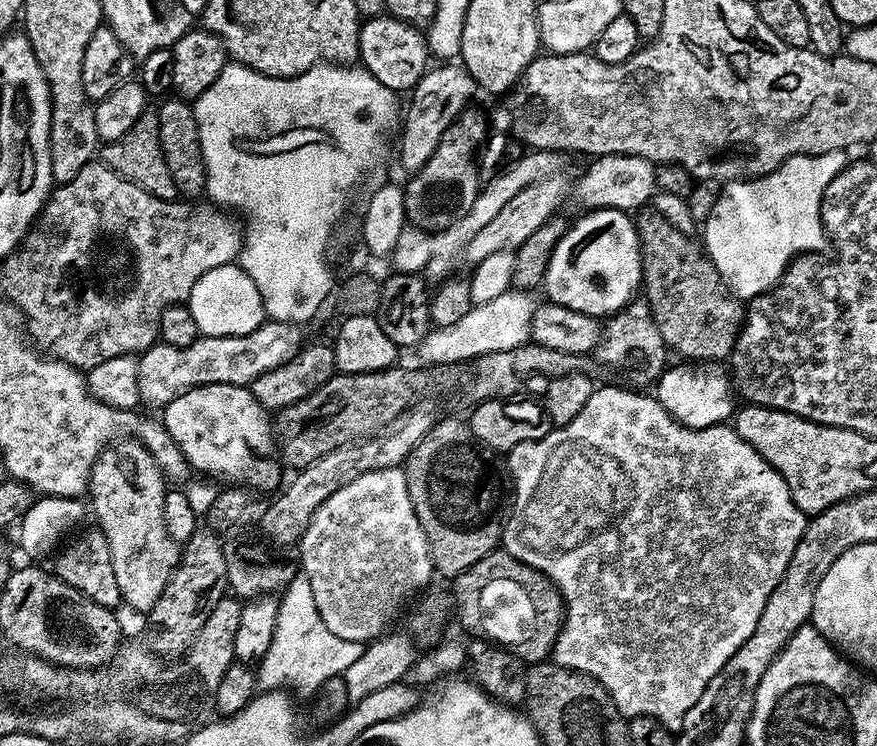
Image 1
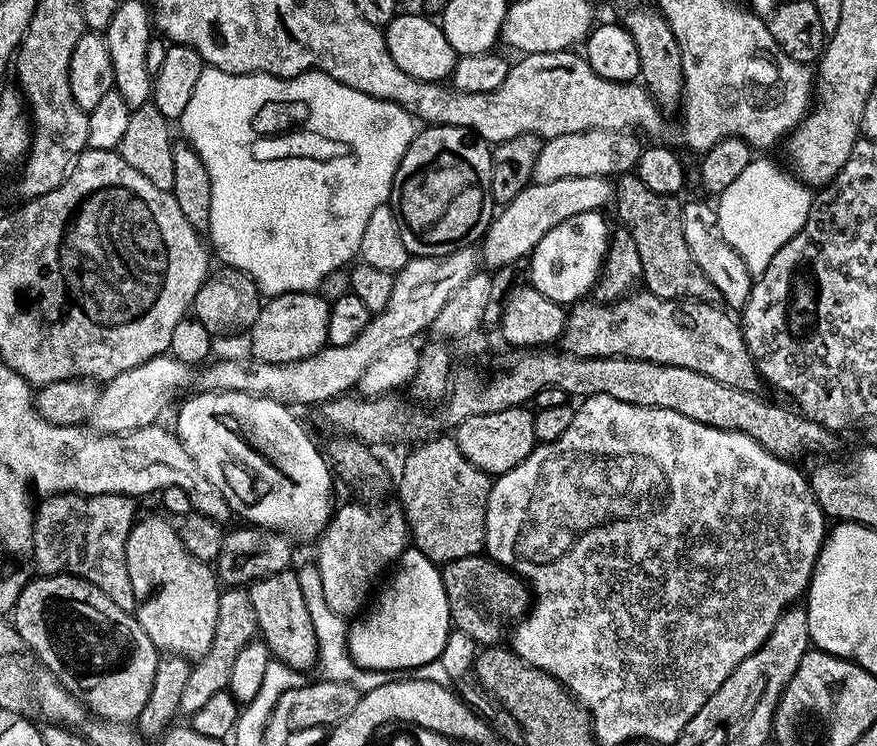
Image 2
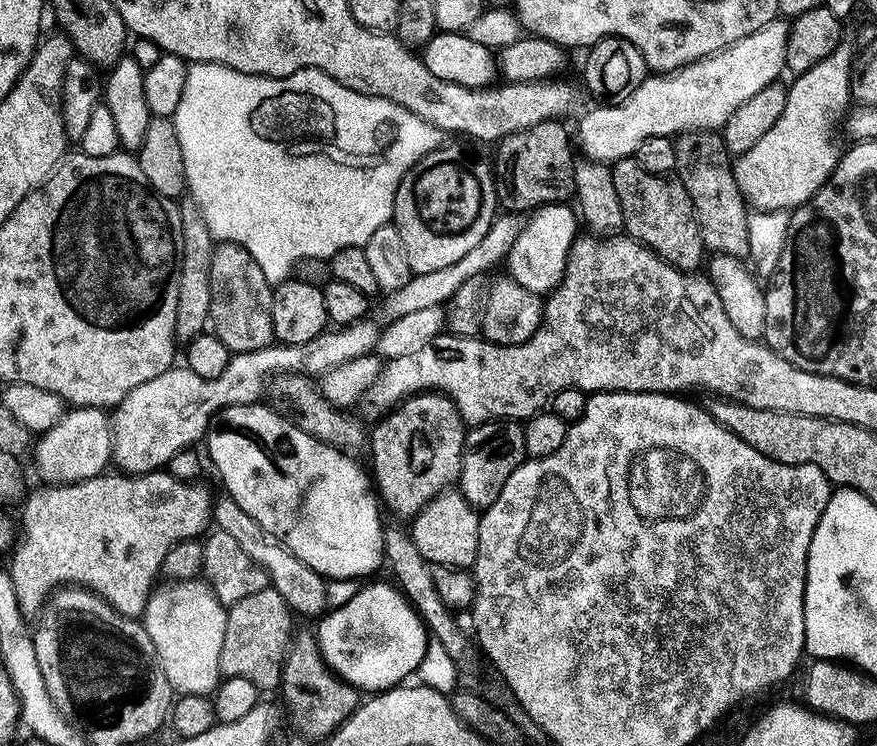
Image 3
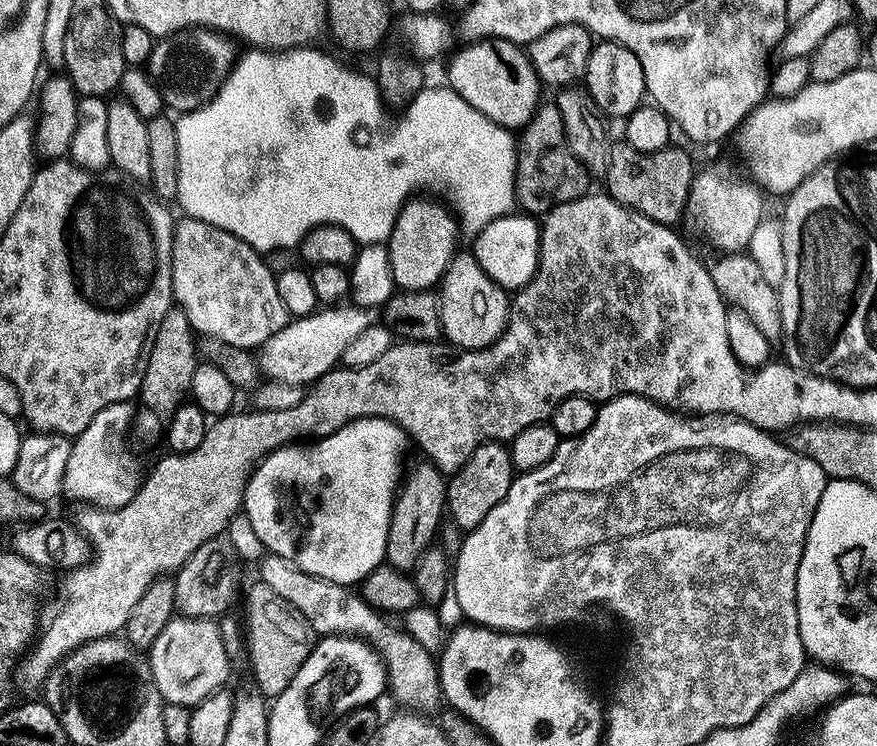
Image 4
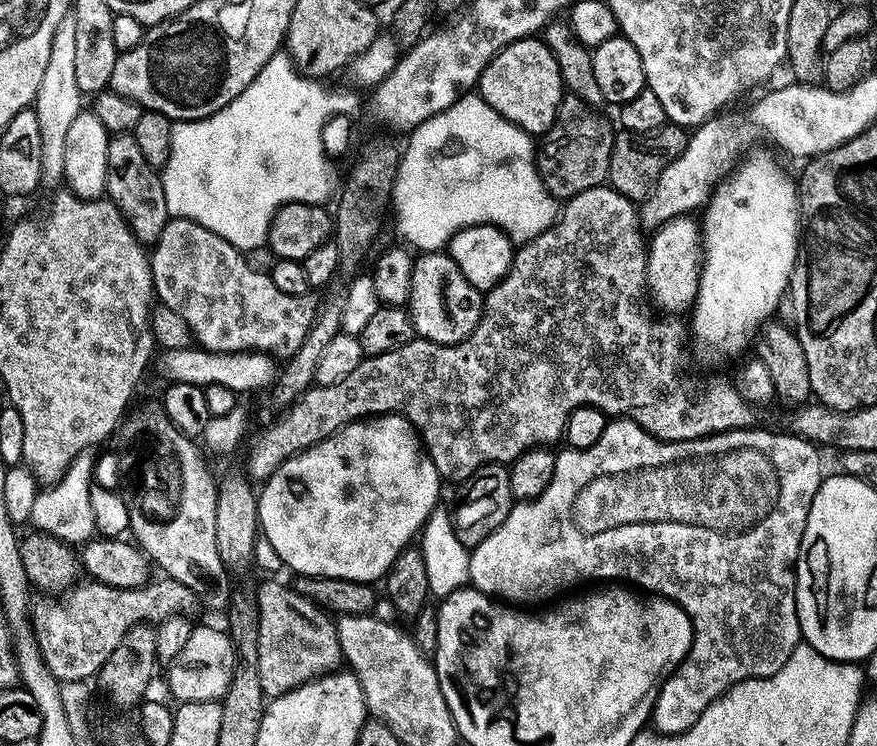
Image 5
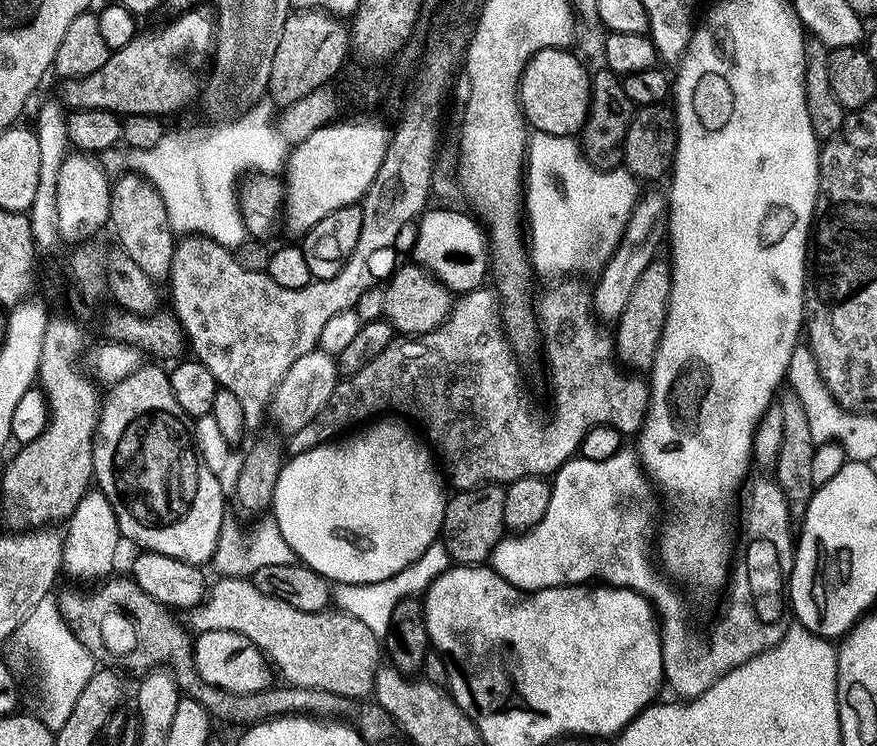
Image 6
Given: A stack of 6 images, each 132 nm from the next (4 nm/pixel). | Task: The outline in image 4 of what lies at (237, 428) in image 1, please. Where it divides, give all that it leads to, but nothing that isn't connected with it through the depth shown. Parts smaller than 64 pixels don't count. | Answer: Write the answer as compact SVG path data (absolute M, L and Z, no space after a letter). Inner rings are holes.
M378 418L355 420L334 434L311 442L288 444L265 456L252 471L242 510L250 518L261 545L271 555L290 558L306 574L339 584L359 585L379 564L385 563L392 503L402 483L400 463L404 460L404 447L409 444L409 437L396 424Z

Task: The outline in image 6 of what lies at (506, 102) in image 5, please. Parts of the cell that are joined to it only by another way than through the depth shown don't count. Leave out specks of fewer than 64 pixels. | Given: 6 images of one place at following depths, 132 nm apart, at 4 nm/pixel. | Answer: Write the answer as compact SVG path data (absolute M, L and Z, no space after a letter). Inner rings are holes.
M566 48L538 50L530 58L520 79L520 108L535 131L575 137L583 128L592 97L592 77L584 67L585 61Z

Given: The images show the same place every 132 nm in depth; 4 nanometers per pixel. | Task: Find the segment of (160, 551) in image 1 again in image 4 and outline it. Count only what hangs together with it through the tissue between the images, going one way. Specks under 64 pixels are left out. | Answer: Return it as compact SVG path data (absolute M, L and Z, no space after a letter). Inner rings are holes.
M177 615L154 638L147 653L148 665L154 674L154 682L165 702L170 704L201 704L211 692L221 691L228 680L230 661L226 646L222 646L220 625L216 620L195 620Z

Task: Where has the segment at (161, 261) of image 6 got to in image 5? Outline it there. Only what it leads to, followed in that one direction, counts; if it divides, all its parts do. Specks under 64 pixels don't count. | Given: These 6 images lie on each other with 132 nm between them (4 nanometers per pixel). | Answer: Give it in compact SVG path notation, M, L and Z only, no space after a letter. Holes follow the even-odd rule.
M131 132L109 135L106 162L108 163L107 199L115 202L120 213L126 218L130 230L140 239L141 244L155 245L170 219L161 173L152 168L150 162L146 162L146 157L142 155L142 150Z

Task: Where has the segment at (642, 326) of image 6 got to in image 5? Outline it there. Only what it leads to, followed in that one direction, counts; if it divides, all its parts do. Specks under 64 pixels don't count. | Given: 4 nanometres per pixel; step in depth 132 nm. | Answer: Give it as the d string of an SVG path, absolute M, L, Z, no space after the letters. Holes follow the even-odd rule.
M688 214L675 216L655 229L650 236L648 294L651 303L664 314L687 313L696 302L702 267L702 228L692 219Z

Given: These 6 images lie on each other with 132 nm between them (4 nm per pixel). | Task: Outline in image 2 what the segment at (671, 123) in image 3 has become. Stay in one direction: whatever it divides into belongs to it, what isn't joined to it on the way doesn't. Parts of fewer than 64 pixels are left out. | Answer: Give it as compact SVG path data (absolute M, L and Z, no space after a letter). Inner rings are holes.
M590 130L578 134L562 134L547 137L540 145L540 153L534 162L533 181L538 184L558 182L558 178L590 178L606 176L619 178L631 173L636 167L641 141L635 140L631 131L611 132L610 130Z

